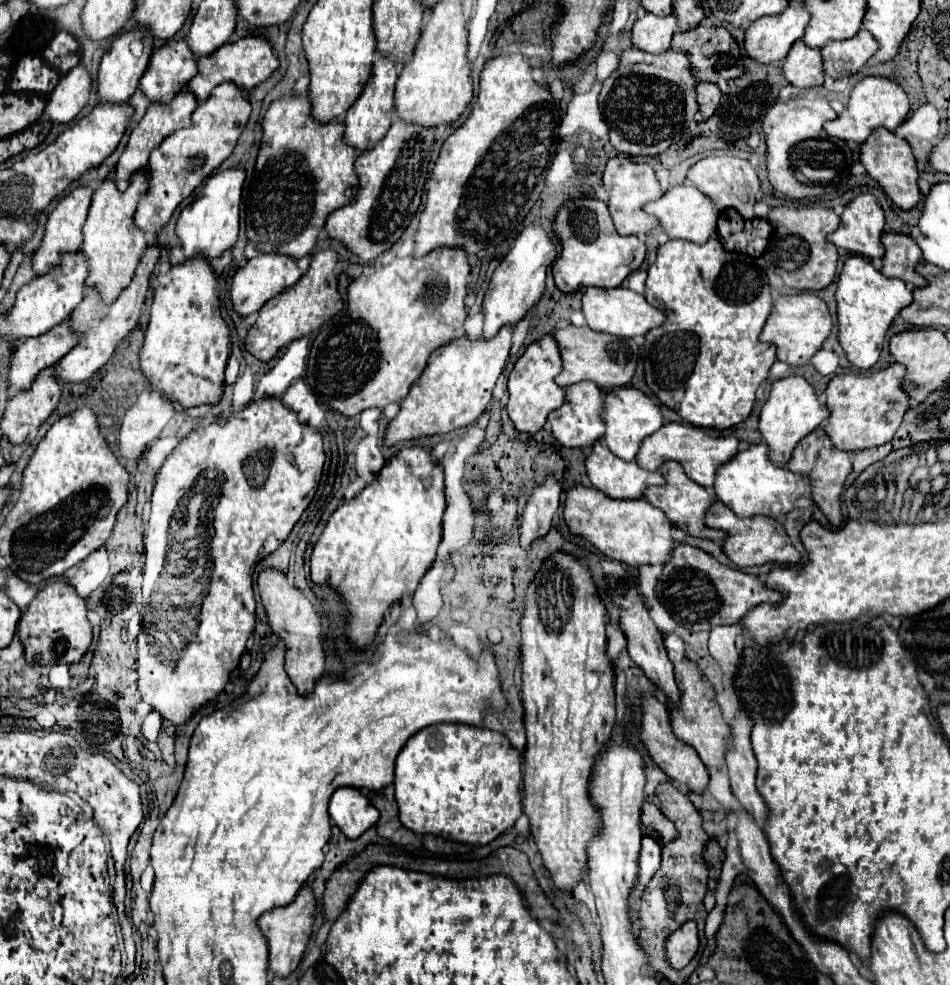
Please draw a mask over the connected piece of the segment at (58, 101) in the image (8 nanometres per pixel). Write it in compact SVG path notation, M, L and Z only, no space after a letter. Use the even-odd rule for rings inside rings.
M78 64L74 70L66 72L60 78L58 86L52 90L42 120L52 120L60 124L74 120L78 112L88 104L90 88L92 88L90 72L86 70L84 64Z

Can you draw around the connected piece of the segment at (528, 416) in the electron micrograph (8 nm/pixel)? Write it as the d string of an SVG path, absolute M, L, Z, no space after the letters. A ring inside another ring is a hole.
M550 334L538 342L532 342L526 348L526 352L518 358L518 362L514 364L508 376L510 400L506 404L508 416L514 422L516 430L526 434L536 434L546 424L546 416L564 404L564 388L552 382L554 376L560 374L560 370L562 370L562 358L556 340Z

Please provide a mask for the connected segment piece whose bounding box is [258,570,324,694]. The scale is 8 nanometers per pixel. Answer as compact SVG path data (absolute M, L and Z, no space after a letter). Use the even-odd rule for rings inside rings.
M264 570L258 576L258 592L266 610L268 626L286 644L284 668L296 686L298 694L312 694L312 686L324 674L324 650L320 638L320 618L308 598L294 586L288 584L286 576L278 570Z

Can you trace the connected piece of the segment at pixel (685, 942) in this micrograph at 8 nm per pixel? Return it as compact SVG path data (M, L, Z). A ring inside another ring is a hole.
M686 922L680 930L676 930L668 940L666 940L666 954L668 960L674 968L684 968L694 954L698 952L698 930L696 922Z

